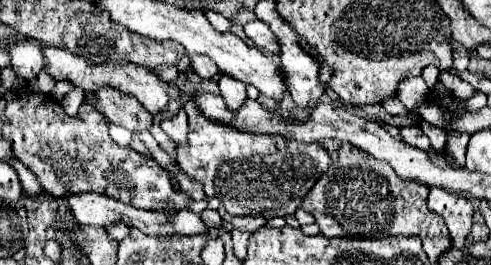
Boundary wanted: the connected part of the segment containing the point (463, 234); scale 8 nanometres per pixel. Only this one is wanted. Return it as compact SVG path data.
M433 187L429 191L427 203L429 203L431 211L437 211L445 219L445 223L451 231L455 249L461 249L465 245L469 231L471 231L471 217L473 217L471 201L463 195Z

